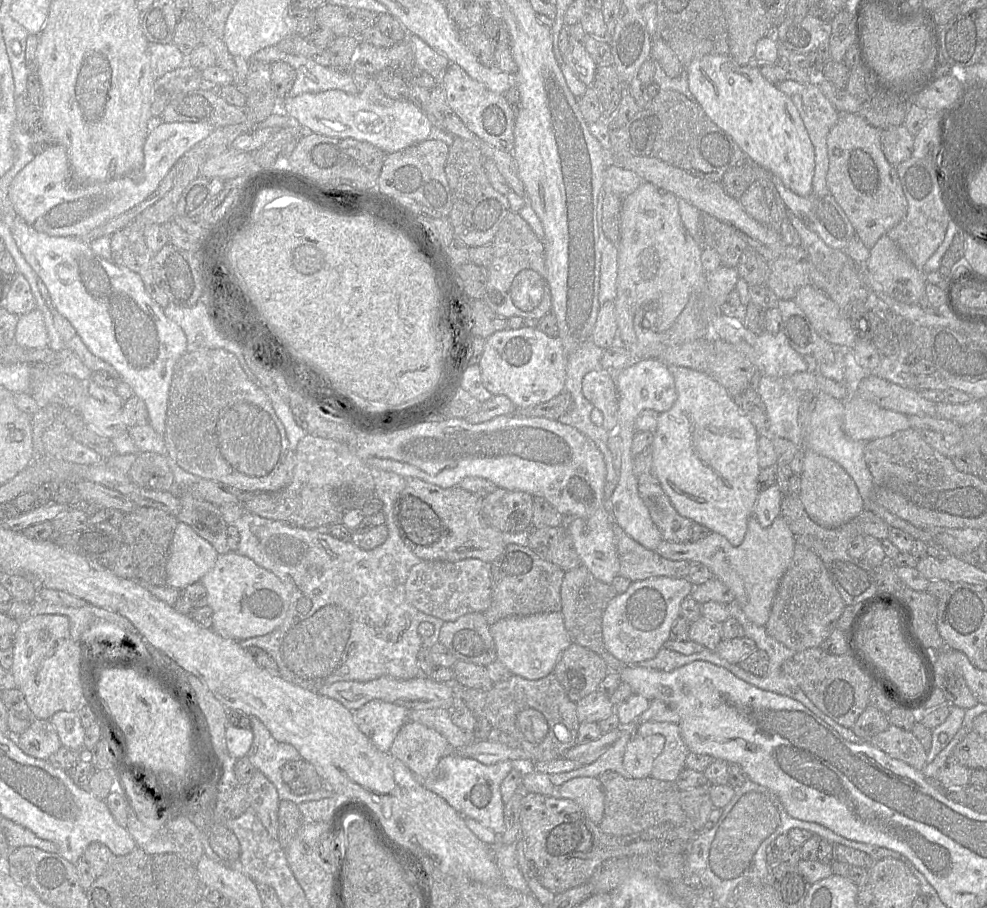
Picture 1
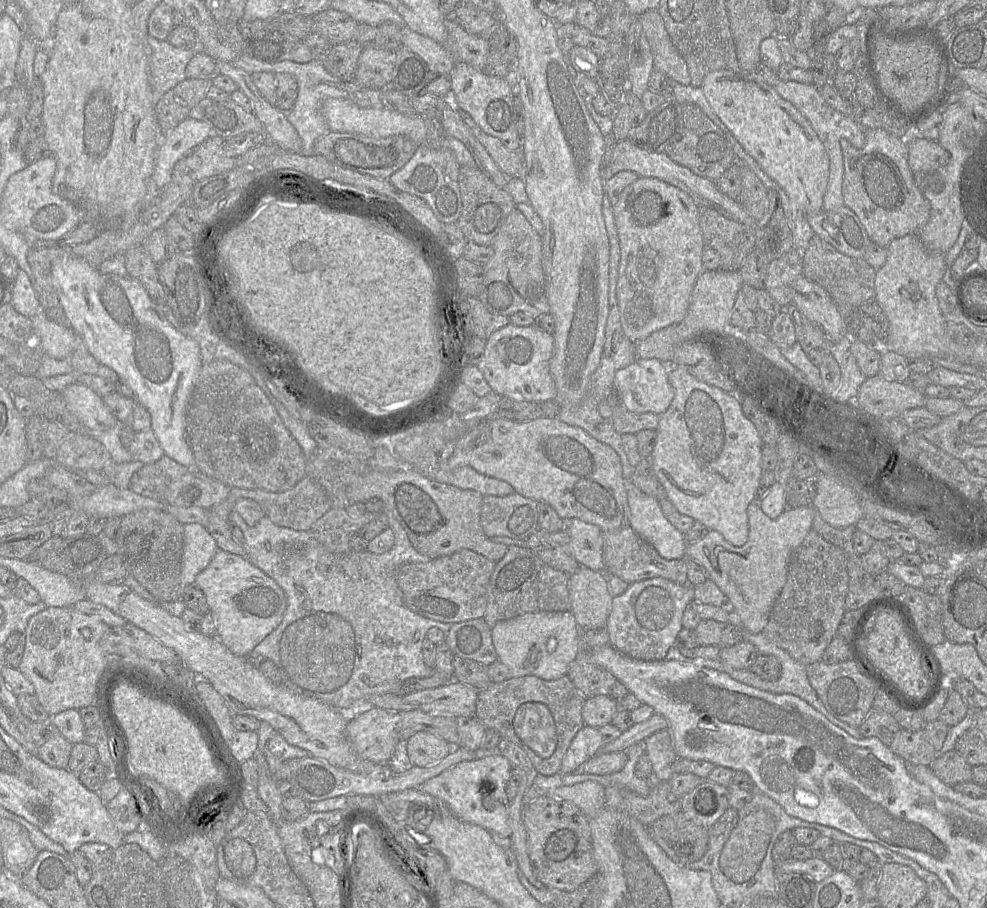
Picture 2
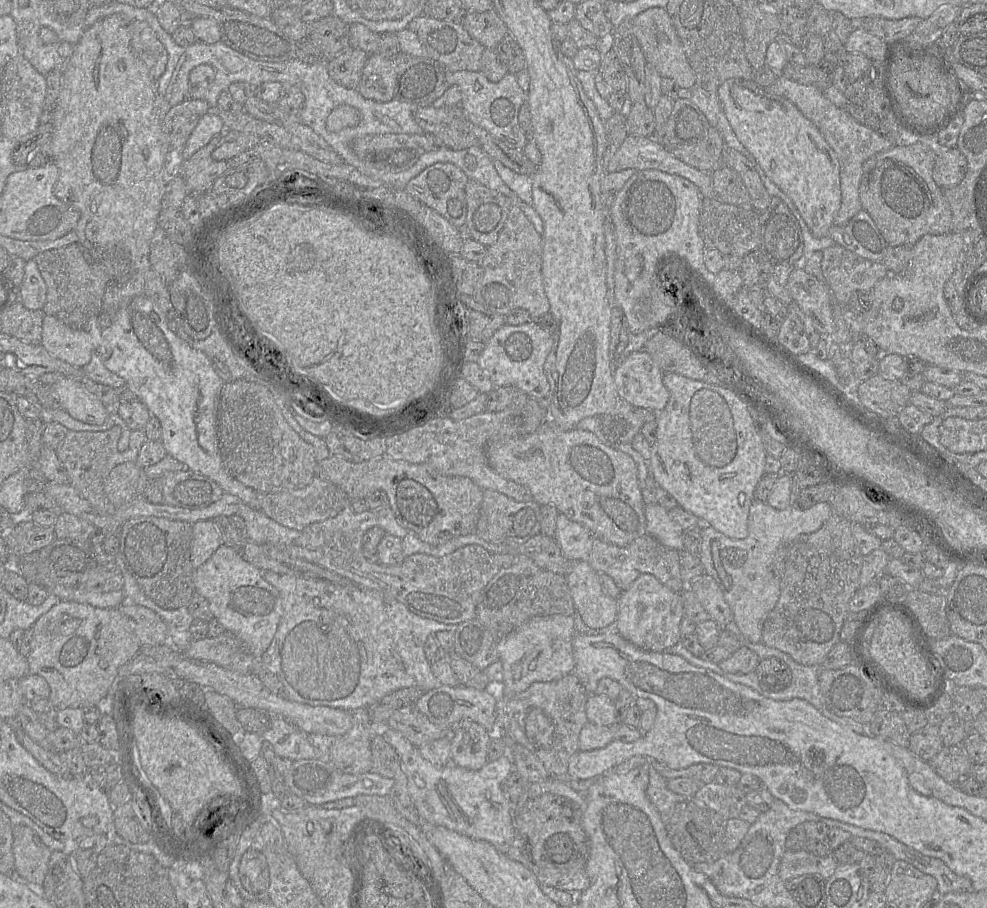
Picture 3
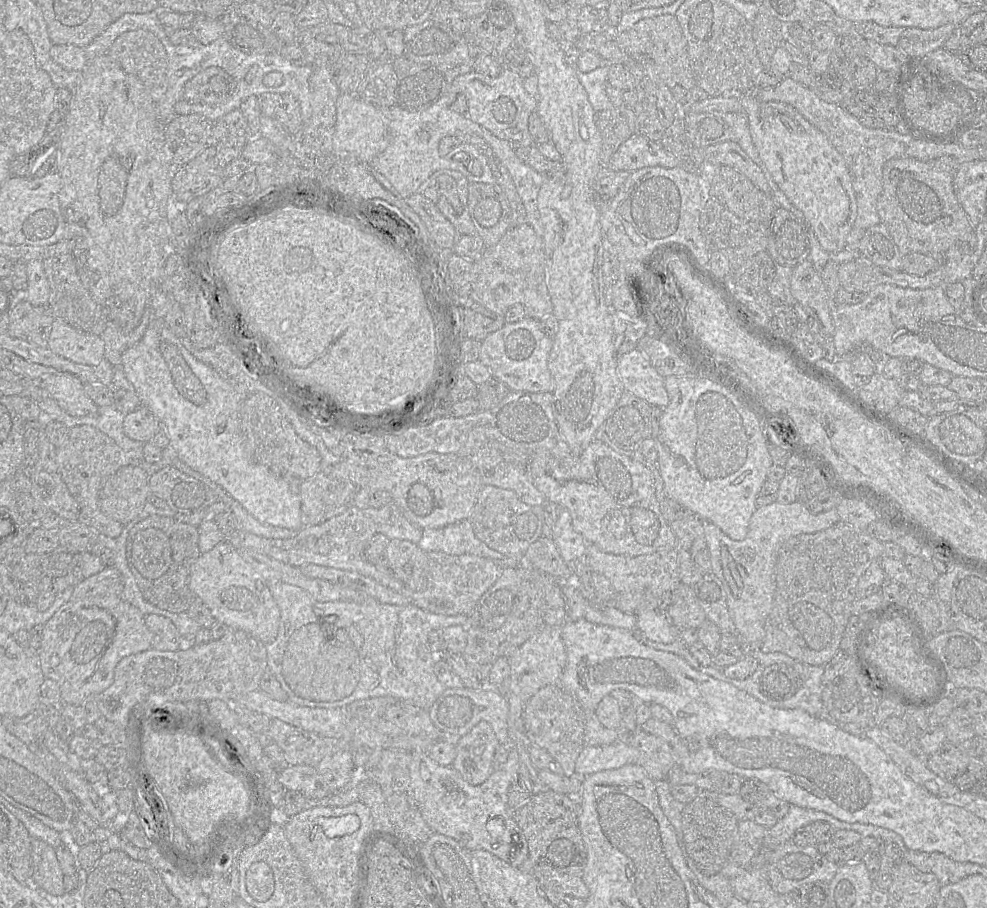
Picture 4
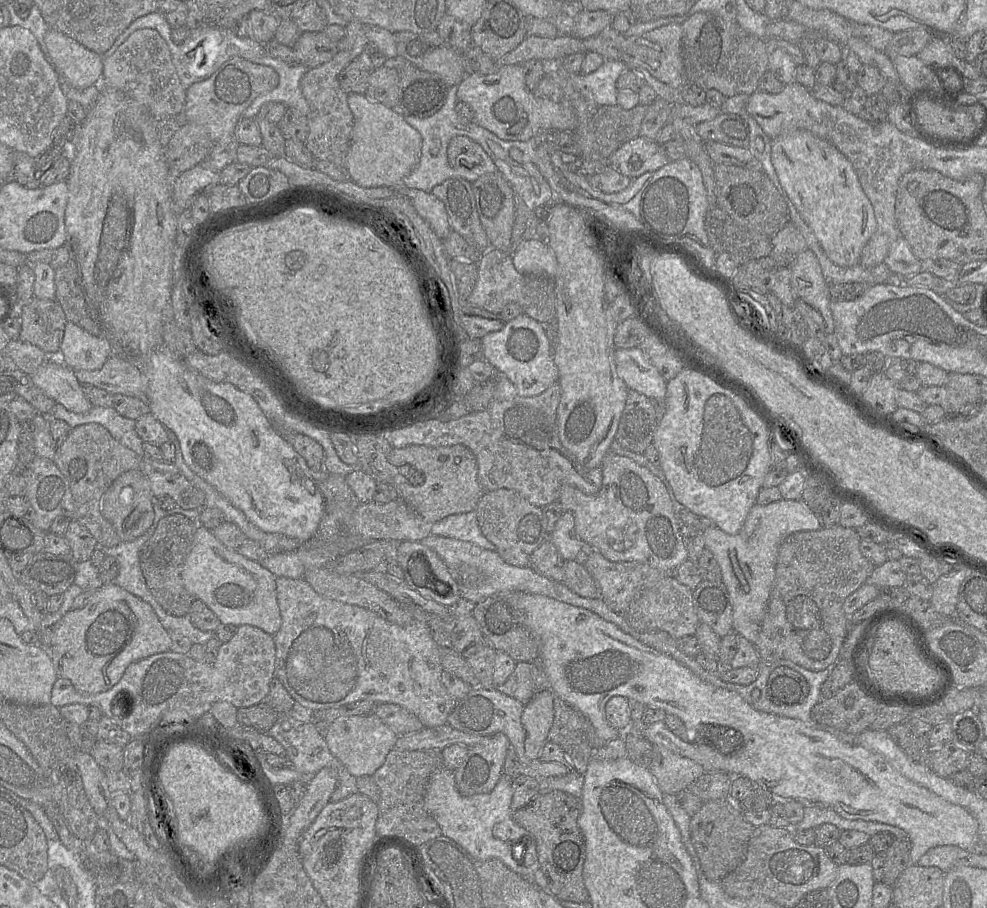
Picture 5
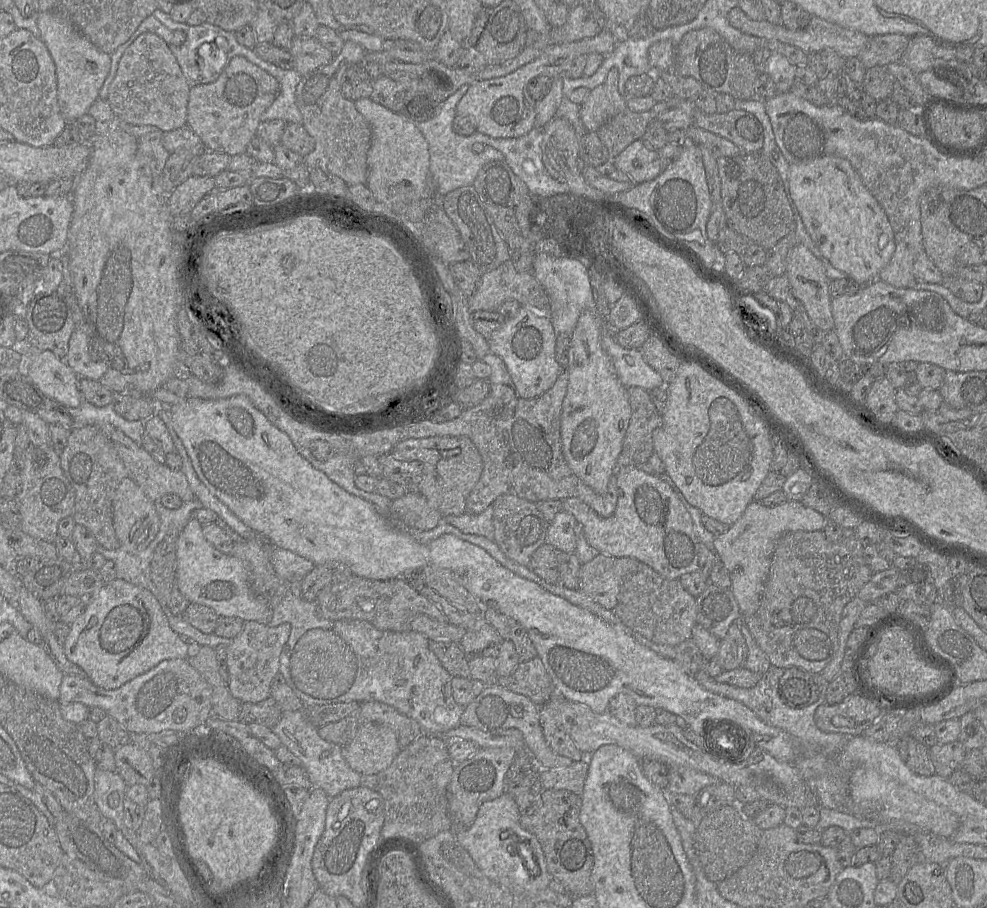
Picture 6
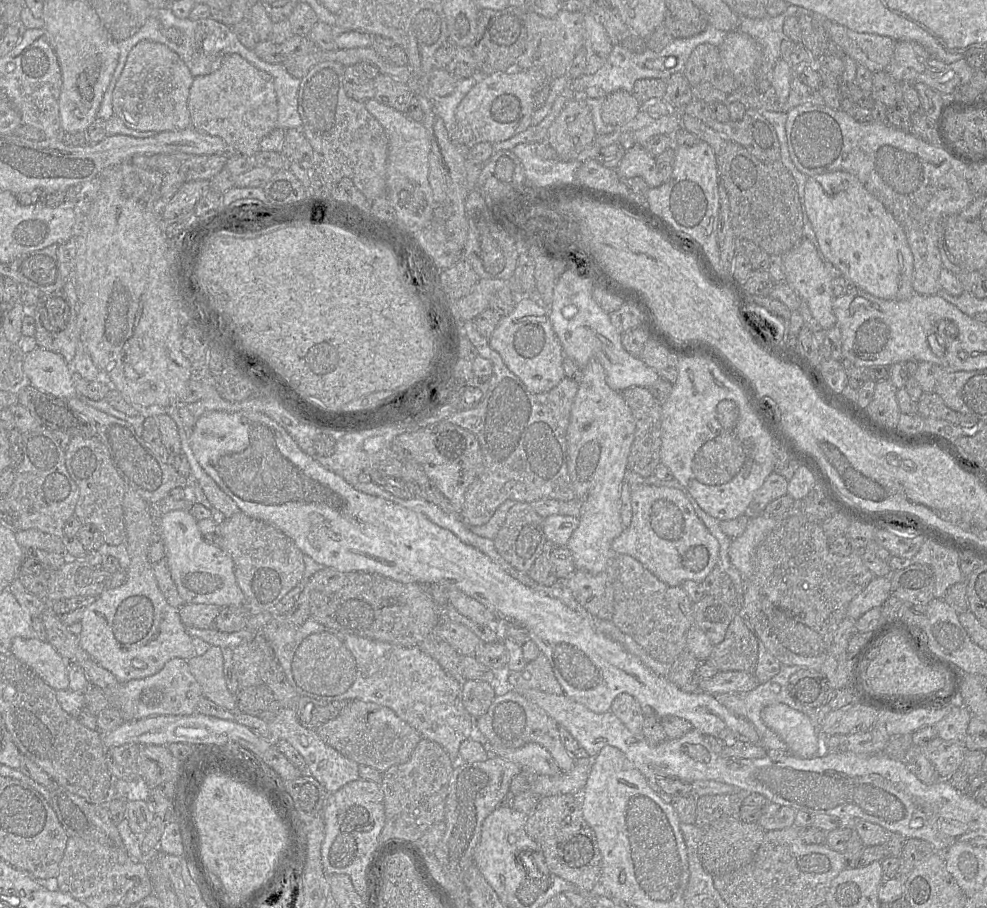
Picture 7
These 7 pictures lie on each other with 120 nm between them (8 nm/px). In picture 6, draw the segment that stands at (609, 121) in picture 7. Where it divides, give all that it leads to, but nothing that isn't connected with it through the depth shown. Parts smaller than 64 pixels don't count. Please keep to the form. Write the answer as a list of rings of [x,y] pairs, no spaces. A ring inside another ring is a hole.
[[[611,69],[605,81],[590,90],[580,105],[579,114],[585,130],[596,132],[610,118],[627,109],[626,98],[618,91],[617,69]]]

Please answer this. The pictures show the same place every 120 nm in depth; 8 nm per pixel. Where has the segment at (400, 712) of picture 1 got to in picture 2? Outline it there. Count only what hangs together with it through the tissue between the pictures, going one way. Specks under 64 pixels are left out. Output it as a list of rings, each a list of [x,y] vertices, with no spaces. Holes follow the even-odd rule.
[[[374,706],[347,723],[346,737],[361,759],[389,764],[399,741],[398,712]]]

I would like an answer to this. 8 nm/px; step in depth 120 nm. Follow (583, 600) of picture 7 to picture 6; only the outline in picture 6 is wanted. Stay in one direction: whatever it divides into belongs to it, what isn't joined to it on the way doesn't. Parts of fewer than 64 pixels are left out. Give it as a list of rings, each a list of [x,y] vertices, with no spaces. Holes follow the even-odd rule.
[[[598,554],[591,561],[582,564],[578,590],[612,611],[617,605],[624,580],[638,569],[640,563],[634,558]]]

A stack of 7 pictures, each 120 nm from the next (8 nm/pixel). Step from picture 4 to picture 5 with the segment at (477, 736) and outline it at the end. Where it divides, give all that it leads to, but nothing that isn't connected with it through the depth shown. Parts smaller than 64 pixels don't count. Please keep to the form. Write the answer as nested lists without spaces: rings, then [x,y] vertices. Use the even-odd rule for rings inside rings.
[[[501,732],[468,747],[465,759],[453,771],[458,791],[464,796],[491,792],[503,775],[504,761],[510,748],[509,739]]]

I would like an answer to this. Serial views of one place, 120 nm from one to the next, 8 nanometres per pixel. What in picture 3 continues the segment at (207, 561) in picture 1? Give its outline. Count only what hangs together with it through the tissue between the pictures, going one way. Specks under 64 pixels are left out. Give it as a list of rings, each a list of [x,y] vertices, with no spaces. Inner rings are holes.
[[[211,520],[192,524],[191,563],[194,569],[204,564],[223,544],[221,535]]]

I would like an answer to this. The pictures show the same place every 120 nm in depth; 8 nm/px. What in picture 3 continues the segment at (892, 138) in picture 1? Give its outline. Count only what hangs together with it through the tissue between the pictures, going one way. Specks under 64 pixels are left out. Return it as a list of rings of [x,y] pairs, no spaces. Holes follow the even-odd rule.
[[[947,148],[936,153],[933,179],[940,188],[953,188],[964,178],[967,160],[957,148]]]

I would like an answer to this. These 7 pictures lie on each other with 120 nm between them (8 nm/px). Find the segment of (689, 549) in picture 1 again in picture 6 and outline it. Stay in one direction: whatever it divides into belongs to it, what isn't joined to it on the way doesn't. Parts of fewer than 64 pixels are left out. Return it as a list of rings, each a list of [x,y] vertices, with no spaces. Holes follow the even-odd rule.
[[[754,500],[727,532],[715,536],[713,550],[730,573],[731,589],[738,602],[741,618],[752,615],[760,606],[778,540],[790,531],[823,531],[826,520],[824,515],[800,501],[788,500],[775,507],[766,507],[761,501]]]

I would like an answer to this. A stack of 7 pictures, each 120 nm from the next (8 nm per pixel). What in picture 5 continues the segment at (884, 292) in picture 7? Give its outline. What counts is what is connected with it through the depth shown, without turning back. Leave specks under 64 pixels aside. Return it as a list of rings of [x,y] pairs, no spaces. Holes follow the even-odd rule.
[[[796,130],[793,132],[788,132],[774,139],[771,139],[771,162],[784,192],[786,193],[790,201],[793,203],[794,207],[796,208],[797,212],[800,214],[804,222],[812,230],[819,245],[821,246],[822,250],[829,258],[829,260],[841,267],[852,267],[858,265],[860,263],[863,248],[866,246],[866,244],[869,242],[869,240],[876,231],[876,219],[872,204],[866,196],[866,194],[864,193],[851,162],[832,144],[814,136],[813,134],[805,130]]]

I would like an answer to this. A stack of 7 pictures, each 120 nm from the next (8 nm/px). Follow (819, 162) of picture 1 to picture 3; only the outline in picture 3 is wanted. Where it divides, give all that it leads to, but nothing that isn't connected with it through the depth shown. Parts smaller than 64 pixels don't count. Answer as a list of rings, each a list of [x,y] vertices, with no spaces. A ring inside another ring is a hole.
[[[778,75],[777,80],[771,86],[763,88],[790,101],[806,119],[815,125],[827,144],[836,153],[840,166],[841,205],[834,218],[833,225],[846,225],[850,219],[862,210],[859,186],[864,162],[877,153],[887,151],[895,144],[891,139],[858,123],[844,110],[836,107],[814,85],[798,84],[782,75]]]

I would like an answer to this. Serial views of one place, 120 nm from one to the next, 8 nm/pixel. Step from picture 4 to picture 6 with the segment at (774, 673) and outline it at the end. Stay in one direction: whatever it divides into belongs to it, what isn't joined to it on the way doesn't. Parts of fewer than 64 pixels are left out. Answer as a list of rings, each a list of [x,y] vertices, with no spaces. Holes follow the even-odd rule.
[[[797,667],[785,669],[778,689],[782,701],[792,708],[807,707],[819,698],[819,687],[813,675]]]

